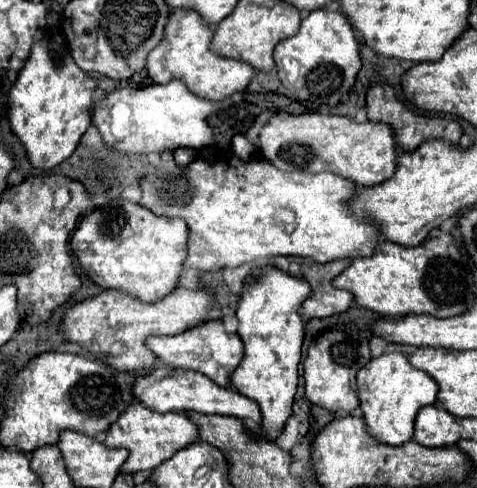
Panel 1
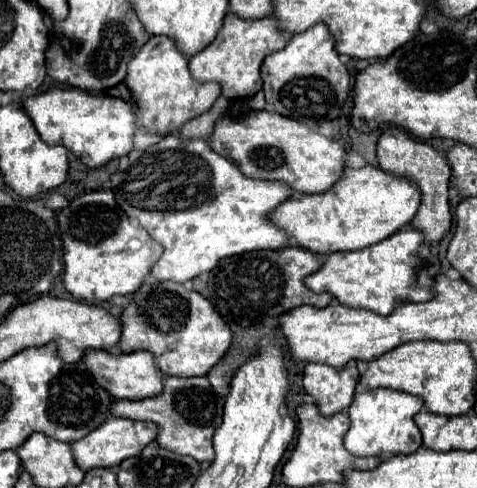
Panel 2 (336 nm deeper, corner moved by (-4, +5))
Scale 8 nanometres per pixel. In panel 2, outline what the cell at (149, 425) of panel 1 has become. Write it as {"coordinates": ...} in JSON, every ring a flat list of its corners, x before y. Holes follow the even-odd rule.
{"coordinates":[[110,416,102,426,98,426,78,442,72,442,70,446,72,446,72,456,80,466,80,470,88,472,92,468,116,468,122,460,138,456,144,450,144,446,150,444,154,438,156,438,156,424]]}

